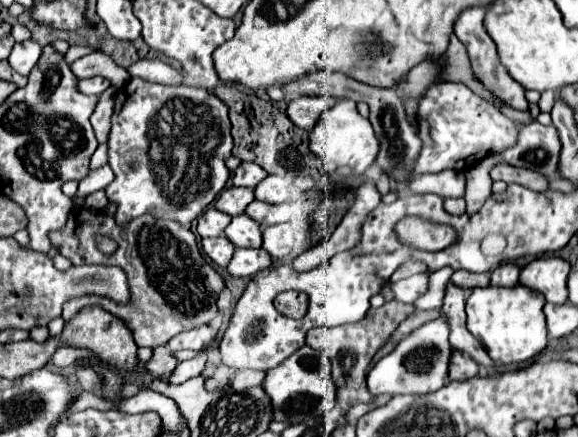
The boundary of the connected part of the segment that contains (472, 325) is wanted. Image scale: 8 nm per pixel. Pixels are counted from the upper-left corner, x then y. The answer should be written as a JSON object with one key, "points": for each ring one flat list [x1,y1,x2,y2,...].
{"points":[[513,263,497,267,491,273,491,285,493,287,475,287,471,291,465,309,467,329,473,333,473,337,477,337,483,343,483,347,495,363,511,365,537,357,547,345,547,327,543,315,545,297,537,295,537,291,529,291,529,287,519,285,519,267]]}

